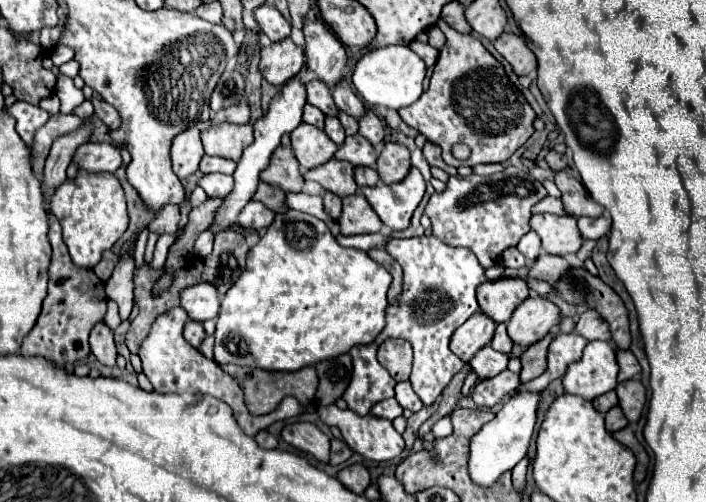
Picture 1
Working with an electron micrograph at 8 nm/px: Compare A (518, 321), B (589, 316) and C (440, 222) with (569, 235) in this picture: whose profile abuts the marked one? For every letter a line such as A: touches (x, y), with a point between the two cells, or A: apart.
A: apart
B: apart
C: touches (528, 223)

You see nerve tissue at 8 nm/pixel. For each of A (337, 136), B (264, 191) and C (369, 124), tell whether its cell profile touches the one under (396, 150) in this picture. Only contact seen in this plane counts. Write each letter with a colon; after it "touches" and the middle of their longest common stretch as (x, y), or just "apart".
A: apart
B: apart
C: touches (382, 146)

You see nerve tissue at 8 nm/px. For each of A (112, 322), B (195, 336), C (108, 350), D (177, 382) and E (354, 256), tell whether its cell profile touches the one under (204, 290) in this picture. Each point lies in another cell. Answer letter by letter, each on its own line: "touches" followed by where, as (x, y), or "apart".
A: apart
B: touches (195, 320)
C: apart
D: touches (185, 311)
E: touches (219, 307)

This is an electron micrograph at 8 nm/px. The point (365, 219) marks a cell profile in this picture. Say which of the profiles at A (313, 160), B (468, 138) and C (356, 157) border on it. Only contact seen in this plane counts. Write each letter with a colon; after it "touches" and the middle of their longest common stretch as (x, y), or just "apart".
A: apart
B: apart
C: apart

